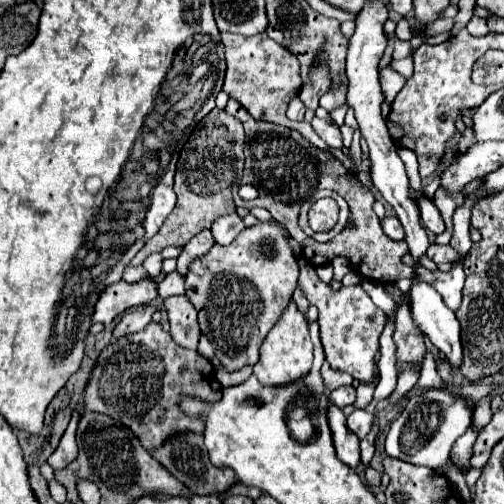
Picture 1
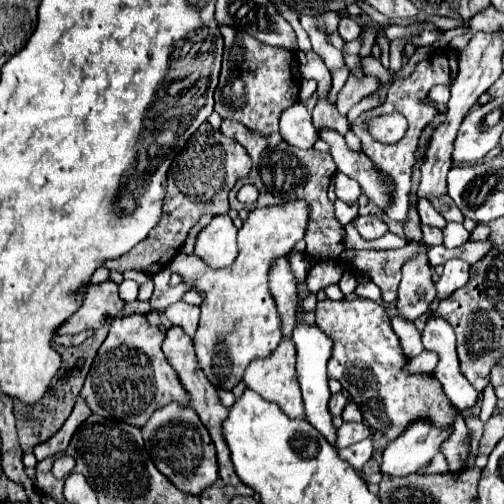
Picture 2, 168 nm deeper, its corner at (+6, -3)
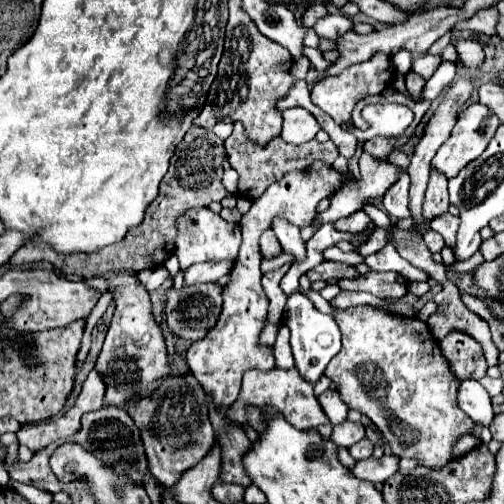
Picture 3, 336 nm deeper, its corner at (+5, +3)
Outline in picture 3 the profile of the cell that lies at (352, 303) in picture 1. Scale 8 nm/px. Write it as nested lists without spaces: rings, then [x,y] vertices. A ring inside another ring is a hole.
[[[351,306],[333,314],[343,334],[341,352],[329,362],[325,376],[337,384],[337,392],[349,408],[365,414],[387,438],[391,450],[399,458],[415,458],[421,466],[441,468],[453,460],[451,446],[461,436],[471,432],[473,420],[457,404],[459,380],[441,354],[429,326],[417,318],[383,312],[375,306]]]

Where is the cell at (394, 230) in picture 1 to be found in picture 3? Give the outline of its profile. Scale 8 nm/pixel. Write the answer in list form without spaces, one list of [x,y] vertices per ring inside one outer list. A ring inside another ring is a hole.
[[[359,210],[357,214],[351,214],[349,218],[337,220],[335,228],[341,230],[341,232],[361,232],[361,230],[365,230],[369,226],[369,222],[371,222],[371,218],[363,210]]]

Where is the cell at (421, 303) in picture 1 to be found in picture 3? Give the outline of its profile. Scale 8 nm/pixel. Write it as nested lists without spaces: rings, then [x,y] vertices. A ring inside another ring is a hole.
[[[461,380],[459,382],[459,392],[457,392],[457,400],[461,410],[471,416],[473,422],[481,424],[481,426],[489,426],[493,420],[493,408],[491,408],[491,396],[487,394],[487,390],[477,382],[477,380]]]

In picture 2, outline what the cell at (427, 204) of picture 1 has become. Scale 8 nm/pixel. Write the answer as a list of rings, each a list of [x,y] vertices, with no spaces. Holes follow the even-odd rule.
[[[422,226],[422,232],[424,232],[424,242],[426,242],[428,246],[438,246],[438,244],[442,244],[442,230]]]

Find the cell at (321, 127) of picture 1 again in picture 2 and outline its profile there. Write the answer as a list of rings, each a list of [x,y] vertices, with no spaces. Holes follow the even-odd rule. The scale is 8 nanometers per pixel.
[[[328,98],[316,102],[316,108],[312,112],[312,120],[314,120],[318,130],[320,128],[336,128],[340,134],[346,134],[348,128],[350,128],[346,116],[342,116],[336,110],[336,104],[332,104]]]

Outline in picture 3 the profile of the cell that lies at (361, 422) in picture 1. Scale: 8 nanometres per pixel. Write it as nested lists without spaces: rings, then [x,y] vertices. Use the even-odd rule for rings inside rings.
[[[343,422],[343,424],[337,424],[333,428],[333,434],[331,434],[331,440],[337,444],[337,446],[353,446],[355,442],[359,442],[361,438],[365,436],[365,428],[361,422]]]

